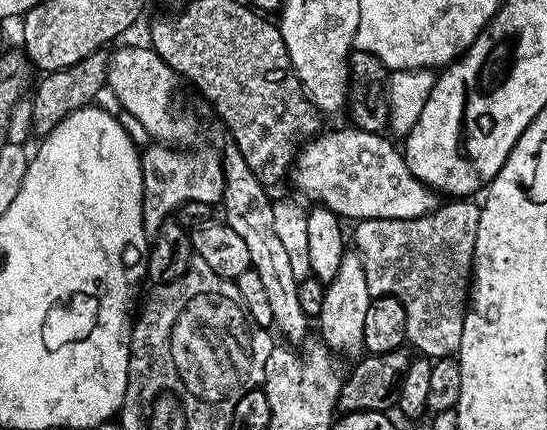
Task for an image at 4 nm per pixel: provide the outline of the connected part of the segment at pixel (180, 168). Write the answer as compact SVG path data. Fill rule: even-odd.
M152 144L147 151L143 151L140 167L142 168L142 180L144 181L144 207L142 208L142 224L149 240L158 236L158 228L169 216L175 215L176 210L187 202L211 202L219 203L224 197L224 167L221 159L212 154L183 154L183 149Z

